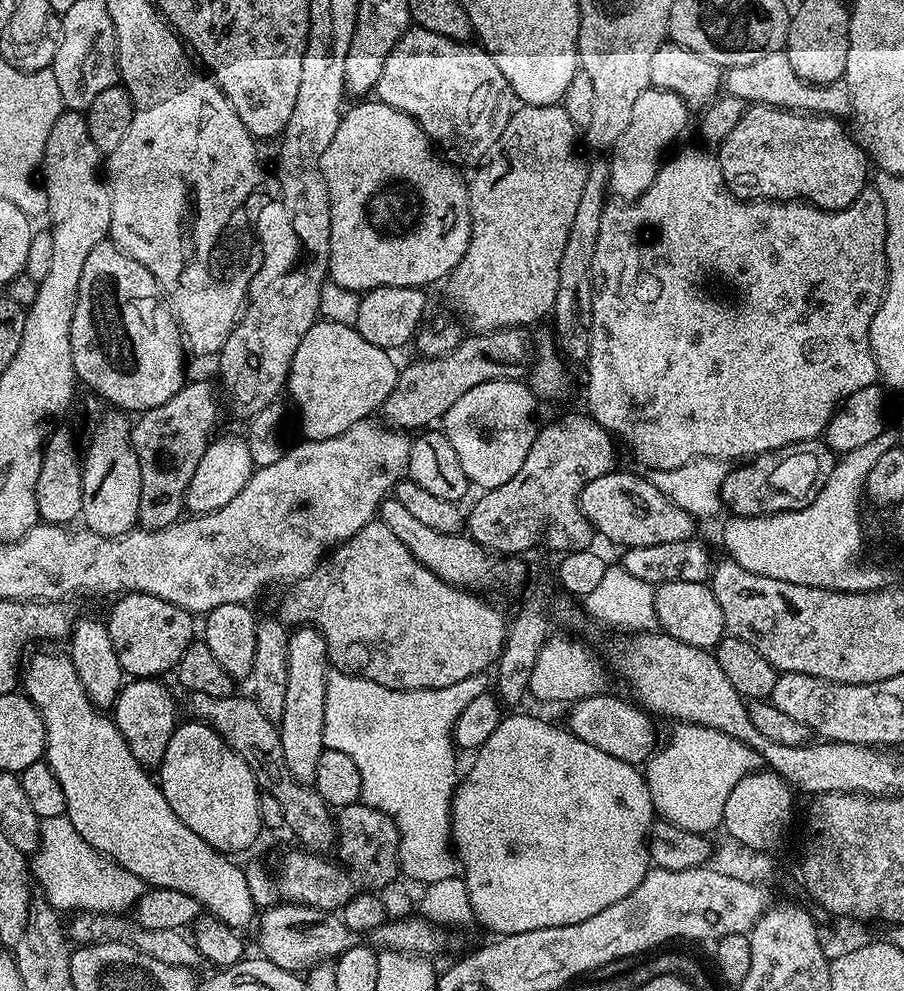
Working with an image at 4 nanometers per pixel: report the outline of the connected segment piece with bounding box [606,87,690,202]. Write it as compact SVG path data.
M650 87L638 97L638 106L634 106L634 118L630 126L626 126L626 134L622 134L616 147L611 149L612 165L606 169L611 191L616 191L621 196L617 196L621 201L637 200L642 193L650 190L666 153L673 147L671 144L683 134L684 127L688 124L688 115L688 105L670 90Z

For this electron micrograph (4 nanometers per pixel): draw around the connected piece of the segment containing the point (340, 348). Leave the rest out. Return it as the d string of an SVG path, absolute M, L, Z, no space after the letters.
M317 319L302 334L298 350L290 362L287 395L292 395L304 440L334 438L350 426L379 413L396 385L398 364L391 360L389 349L374 346L358 334L353 325Z

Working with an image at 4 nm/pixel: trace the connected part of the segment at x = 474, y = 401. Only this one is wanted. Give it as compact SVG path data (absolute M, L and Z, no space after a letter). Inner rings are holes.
M491 380L474 386L474 390L466 390L466 394L446 410L442 431L450 438L450 446L454 446L454 454L458 454L462 470L466 470L466 478L475 487L477 484L480 490L497 488L518 474L538 431L536 403L538 397L527 383Z

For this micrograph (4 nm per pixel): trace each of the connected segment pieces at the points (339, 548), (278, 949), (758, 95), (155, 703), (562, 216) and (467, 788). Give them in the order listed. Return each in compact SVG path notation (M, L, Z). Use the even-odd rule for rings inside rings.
M379 522L362 526L358 534L354 534L343 544L337 544L331 549L330 555L321 560L320 565L311 574L305 576L303 580L295 581L289 588L292 589L285 594L284 601L280 604L280 613L278 613L279 619L285 625L319 628L324 635L324 641L328 647L328 658L333 669L373 680L378 682L378 686L386 686L394 690L430 690L442 686L454 686L454 682L462 682L462 678L470 678L479 672L487 673L497 663L500 652L503 650L504 640L508 636L509 621L506 618L504 621L503 614L494 605L487 604L480 597L483 595L438 579L429 568L422 566L422 562L414 558L414 554L410 554L410 550L406 550L406 546L402 546L402 542L398 542L398 537L390 530L390 526Z
M276 902L271 907L265 907L259 913L255 928L259 955L274 962L274 966L282 966L282 970L297 974L307 973L316 964L335 961L358 940L357 933L348 929L339 915L305 904Z
M787 51L766 54L766 58L762 58L761 61L750 62L750 66L727 69L722 84L727 95L742 98L749 105L768 104L772 108L787 108L790 112L807 112L813 116L848 118L853 115L852 99L847 84L806 82L798 76L794 66L790 66Z
M132 678L121 688L114 705L116 728L130 746L130 754L146 770L159 769L166 754L166 746L178 726L176 704L168 688L156 678ZM116 712L116 713L115 713Z
M524 104L520 109L509 118L508 124L503 125L500 133L500 139L497 140L495 148L490 155L475 169L476 172L467 181L468 186L468 209L470 210L470 242L466 246L466 254L462 262L448 277L448 300L457 308L455 311L466 321L467 327L473 333L496 332L500 328L519 328L521 326L532 326L535 320L540 320L544 315L546 317L551 313L555 302L555 294L558 291L559 262L562 261L563 251L566 249L568 235L574 226L575 214L578 210L579 200L582 198L583 190L587 186L589 169L584 169L584 160L576 153L576 135L578 129L574 122L570 122L570 114L566 114L563 106L547 104L546 106L534 106L533 104Z
M505 715L500 721L500 725L494 730L494 734L490 734L490 738L486 738L486 742L475 753L476 761L468 768L468 773L463 773L462 779L457 783L455 793L452 798L452 838L454 841L454 851L458 857L459 867L462 869L462 877L466 884L466 890L469 891L469 902L472 907L473 917L477 921L479 919L488 928L493 928L496 934L507 934L510 932L525 932L526 930L542 930L550 926L570 926L574 922L586 922L586 918L594 918L594 914L599 914L601 910L606 910L606 906L614 906L614 902L622 902L622 898L626 898L626 894L630 894L630 890L634 890L634 886L638 886L638 882L642 882L642 878L646 878L650 867L648 859L648 833L652 830L654 823L654 809L652 799L650 798L650 790L648 782L644 779L643 771L635 764L627 764L612 755L606 754L606 750L597 750L595 746L589 746L587 742L582 742L582 738L578 738L574 733L568 731L567 727L551 724L548 720L539 720L536 716L508 716Z

